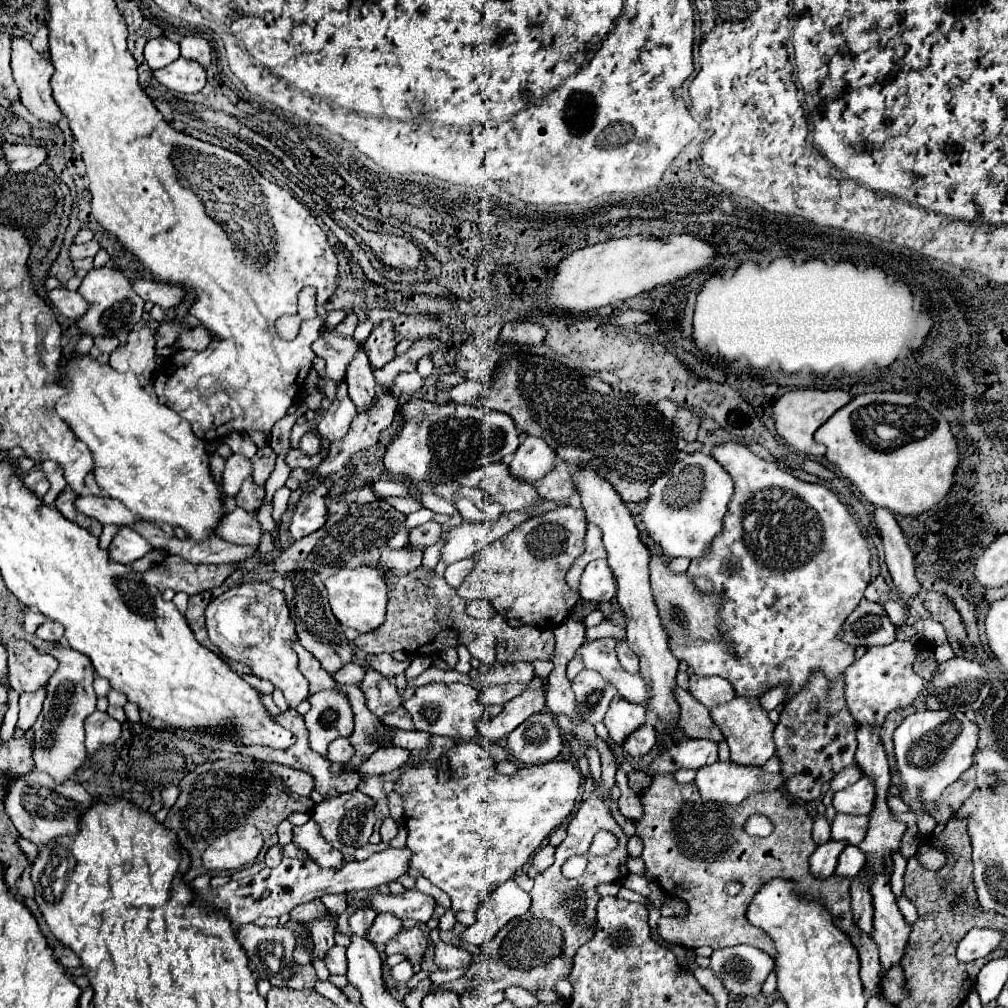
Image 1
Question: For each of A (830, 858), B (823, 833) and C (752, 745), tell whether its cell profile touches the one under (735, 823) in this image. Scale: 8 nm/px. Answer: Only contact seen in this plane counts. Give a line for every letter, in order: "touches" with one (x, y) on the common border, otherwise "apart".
A: touches (810, 871)
B: touches (811, 833)
C: apart

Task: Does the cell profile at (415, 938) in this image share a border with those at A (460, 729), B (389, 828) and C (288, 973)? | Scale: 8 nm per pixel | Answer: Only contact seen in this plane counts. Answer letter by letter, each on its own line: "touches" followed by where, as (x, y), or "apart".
A: apart
B: apart
C: apart

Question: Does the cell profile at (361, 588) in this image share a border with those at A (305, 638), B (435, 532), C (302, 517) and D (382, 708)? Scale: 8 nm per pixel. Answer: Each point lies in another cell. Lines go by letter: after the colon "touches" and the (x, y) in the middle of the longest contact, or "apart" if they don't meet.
A: touches (330, 607)
B: apart
C: apart
D: apart

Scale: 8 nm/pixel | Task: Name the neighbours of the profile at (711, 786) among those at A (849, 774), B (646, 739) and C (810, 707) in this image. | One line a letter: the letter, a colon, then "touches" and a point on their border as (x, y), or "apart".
A: apart
B: apart
C: touches (783, 779)

